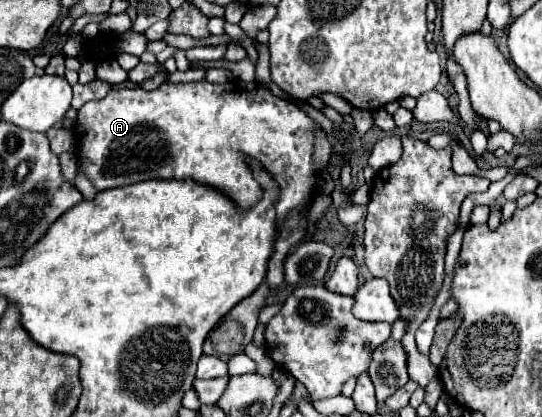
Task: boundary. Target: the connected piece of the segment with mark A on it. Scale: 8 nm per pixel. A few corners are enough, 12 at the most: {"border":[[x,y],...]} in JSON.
{"border":[[259,83],[111,89],[77,115],[99,191],[193,179],[277,229],[313,199],[315,121]]}

